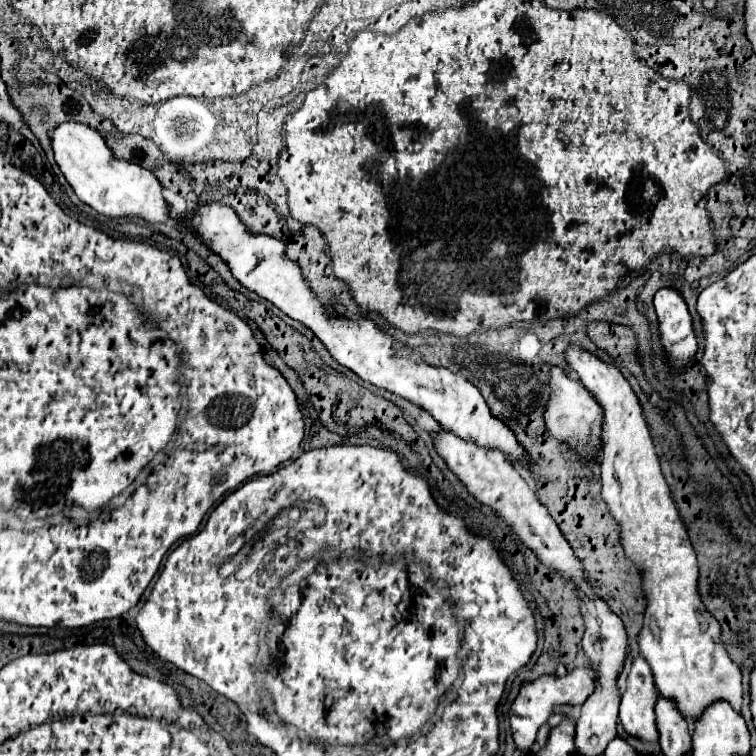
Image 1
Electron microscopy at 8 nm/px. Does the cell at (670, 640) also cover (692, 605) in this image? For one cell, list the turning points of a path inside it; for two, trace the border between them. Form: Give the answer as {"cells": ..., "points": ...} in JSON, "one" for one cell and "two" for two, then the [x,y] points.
{"cells":"one","points":[[676,622]]}

